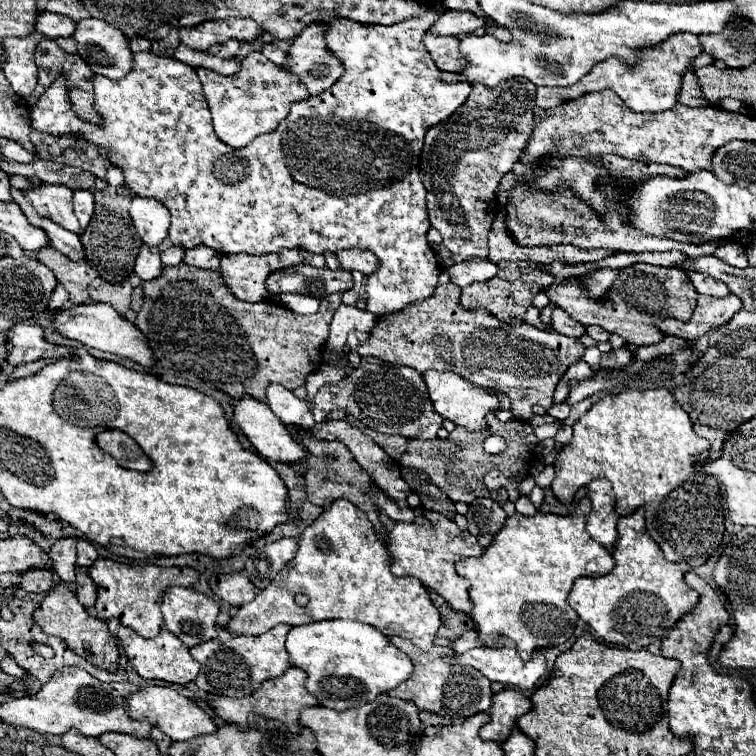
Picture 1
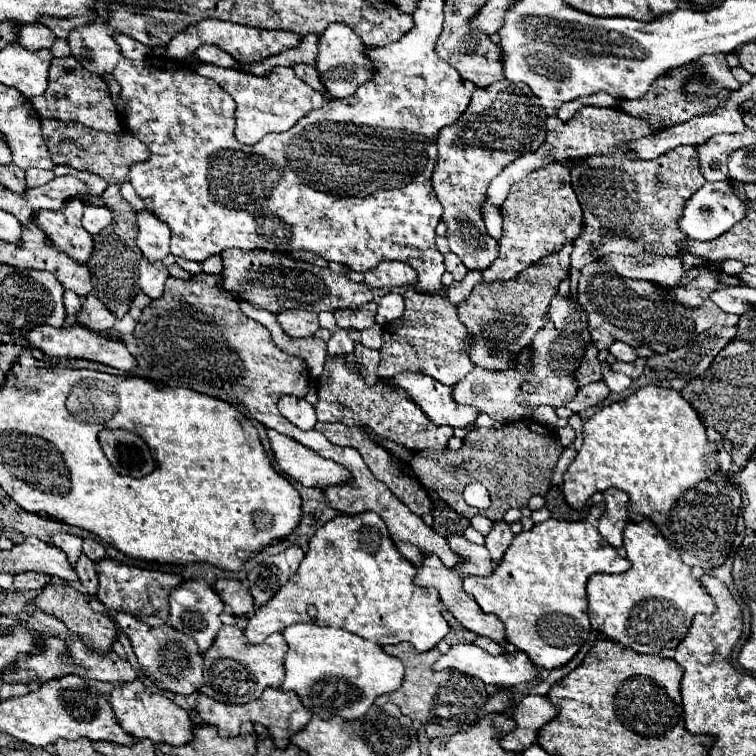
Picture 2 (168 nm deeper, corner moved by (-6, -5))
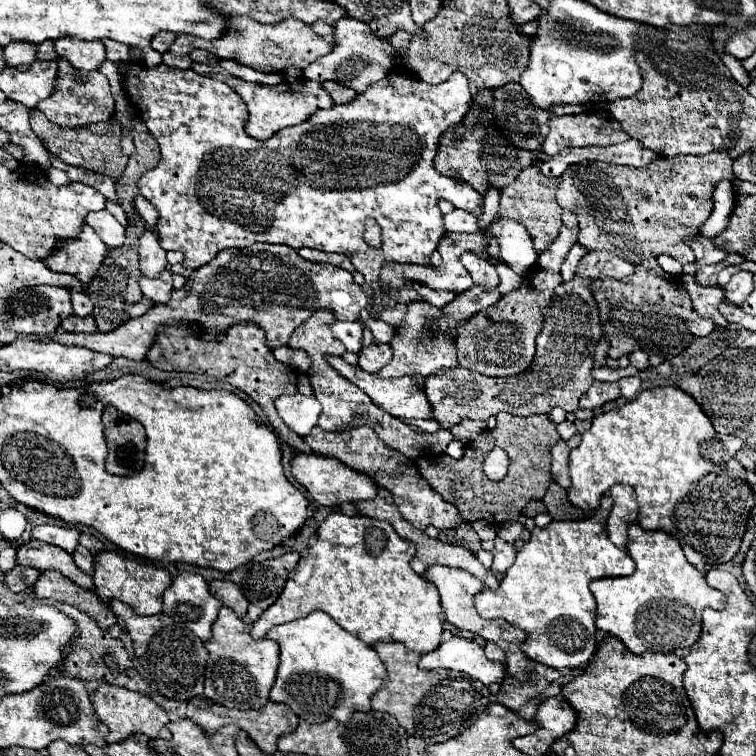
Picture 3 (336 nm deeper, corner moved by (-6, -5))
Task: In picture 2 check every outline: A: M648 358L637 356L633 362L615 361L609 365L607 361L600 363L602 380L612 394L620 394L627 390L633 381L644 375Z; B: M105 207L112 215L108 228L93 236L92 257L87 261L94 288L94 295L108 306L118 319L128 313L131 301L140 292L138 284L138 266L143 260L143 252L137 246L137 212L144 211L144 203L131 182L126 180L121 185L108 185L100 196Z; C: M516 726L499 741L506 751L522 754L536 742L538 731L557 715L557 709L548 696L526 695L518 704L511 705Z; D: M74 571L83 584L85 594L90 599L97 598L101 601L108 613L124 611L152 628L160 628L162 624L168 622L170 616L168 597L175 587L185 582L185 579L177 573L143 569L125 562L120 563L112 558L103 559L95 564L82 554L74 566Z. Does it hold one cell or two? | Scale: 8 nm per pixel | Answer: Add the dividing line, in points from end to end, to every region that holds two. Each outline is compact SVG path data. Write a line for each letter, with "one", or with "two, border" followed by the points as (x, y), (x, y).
A: two, border (609, 366), (625, 374), (632, 381)
B: two, border (120, 185), (120, 194), (137, 211)
C: one
D: two, border (95, 564), (94, 568), (97, 578), (96, 597)

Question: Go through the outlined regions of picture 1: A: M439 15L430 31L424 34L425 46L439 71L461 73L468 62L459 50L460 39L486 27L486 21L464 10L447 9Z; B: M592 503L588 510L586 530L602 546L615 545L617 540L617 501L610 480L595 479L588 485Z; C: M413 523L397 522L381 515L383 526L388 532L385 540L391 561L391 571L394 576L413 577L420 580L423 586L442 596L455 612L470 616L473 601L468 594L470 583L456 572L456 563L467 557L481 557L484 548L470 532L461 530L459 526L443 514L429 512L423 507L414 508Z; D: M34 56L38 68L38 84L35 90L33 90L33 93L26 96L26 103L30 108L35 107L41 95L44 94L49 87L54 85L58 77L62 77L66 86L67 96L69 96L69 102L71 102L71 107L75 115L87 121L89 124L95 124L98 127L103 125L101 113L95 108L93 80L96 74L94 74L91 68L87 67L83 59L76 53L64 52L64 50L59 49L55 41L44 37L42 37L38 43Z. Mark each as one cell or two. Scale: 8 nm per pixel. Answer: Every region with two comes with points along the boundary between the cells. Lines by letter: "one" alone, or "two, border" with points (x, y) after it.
A: two, border (430, 31), (432, 30), (437, 34), (457, 35), (460, 38)
B: one
C: one
D: one

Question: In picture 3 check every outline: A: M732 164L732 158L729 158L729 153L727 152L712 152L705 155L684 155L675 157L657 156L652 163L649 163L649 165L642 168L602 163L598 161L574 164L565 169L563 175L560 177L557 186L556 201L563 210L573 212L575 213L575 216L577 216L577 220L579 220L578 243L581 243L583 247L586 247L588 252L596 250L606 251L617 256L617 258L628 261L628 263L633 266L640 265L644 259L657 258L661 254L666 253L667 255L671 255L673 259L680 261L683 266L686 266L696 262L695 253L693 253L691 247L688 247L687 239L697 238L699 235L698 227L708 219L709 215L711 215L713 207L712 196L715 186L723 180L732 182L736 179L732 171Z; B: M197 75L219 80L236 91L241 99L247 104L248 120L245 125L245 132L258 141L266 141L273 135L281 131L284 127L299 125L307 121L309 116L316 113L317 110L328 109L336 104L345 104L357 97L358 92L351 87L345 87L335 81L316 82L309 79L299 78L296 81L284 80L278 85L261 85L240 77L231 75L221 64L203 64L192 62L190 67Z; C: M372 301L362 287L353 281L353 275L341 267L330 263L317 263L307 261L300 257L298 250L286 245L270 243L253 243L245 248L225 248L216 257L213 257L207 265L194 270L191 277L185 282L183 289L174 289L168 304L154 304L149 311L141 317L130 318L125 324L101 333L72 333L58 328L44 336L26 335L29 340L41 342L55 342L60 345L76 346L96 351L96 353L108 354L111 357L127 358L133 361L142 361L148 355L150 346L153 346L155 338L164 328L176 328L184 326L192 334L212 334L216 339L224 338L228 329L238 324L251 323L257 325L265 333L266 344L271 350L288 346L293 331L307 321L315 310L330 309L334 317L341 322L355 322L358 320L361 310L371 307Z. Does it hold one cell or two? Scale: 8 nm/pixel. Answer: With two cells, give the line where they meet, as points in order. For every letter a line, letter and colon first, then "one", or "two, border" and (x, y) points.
A: one
B: two, border (321, 82), (320, 85), (336, 103)
C: one

